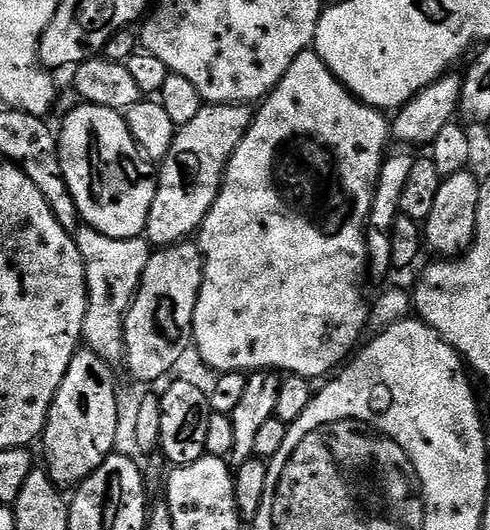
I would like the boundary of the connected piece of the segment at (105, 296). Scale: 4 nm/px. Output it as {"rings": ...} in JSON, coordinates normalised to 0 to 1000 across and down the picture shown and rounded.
{"rings":[[[178,426],[165,428],[153,440],[151,451],[171,489],[180,545],[169,647],[210,679],[243,681],[253,668],[253,594],[278,558],[286,526],[298,509],[298,494],[310,485],[312,470],[300,451],[284,445],[243,453]]]}

